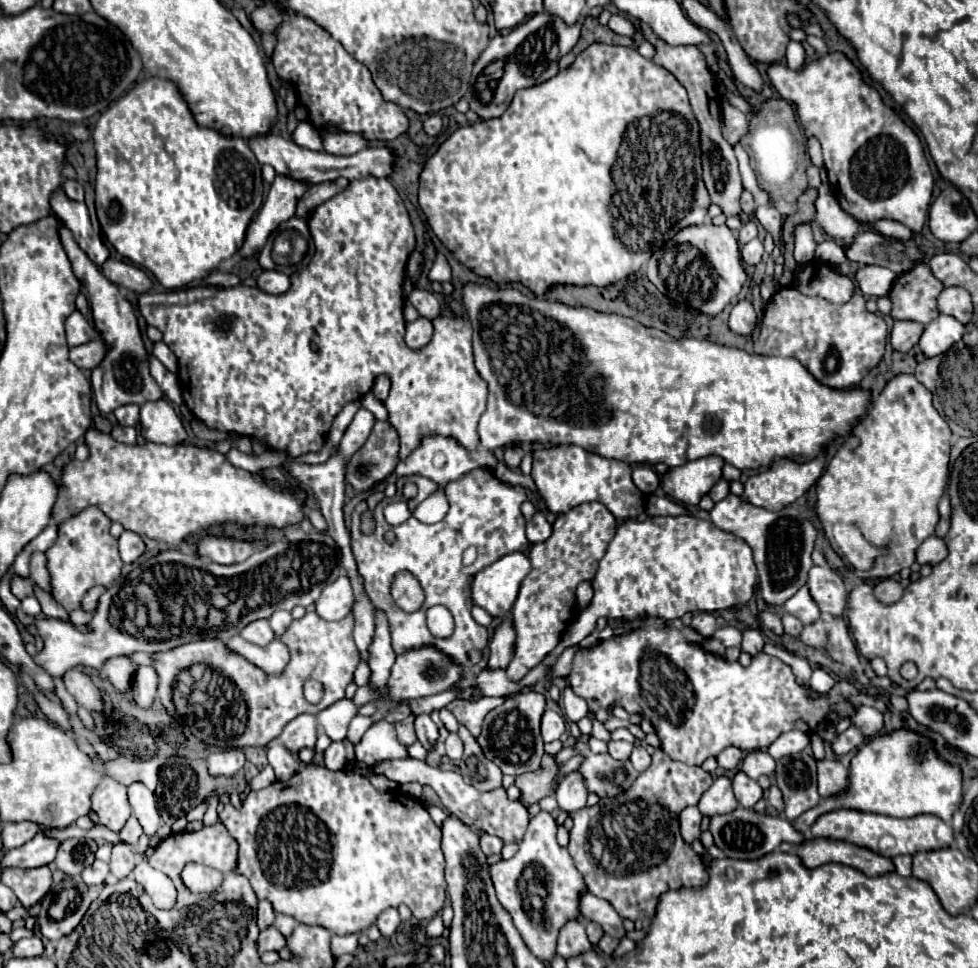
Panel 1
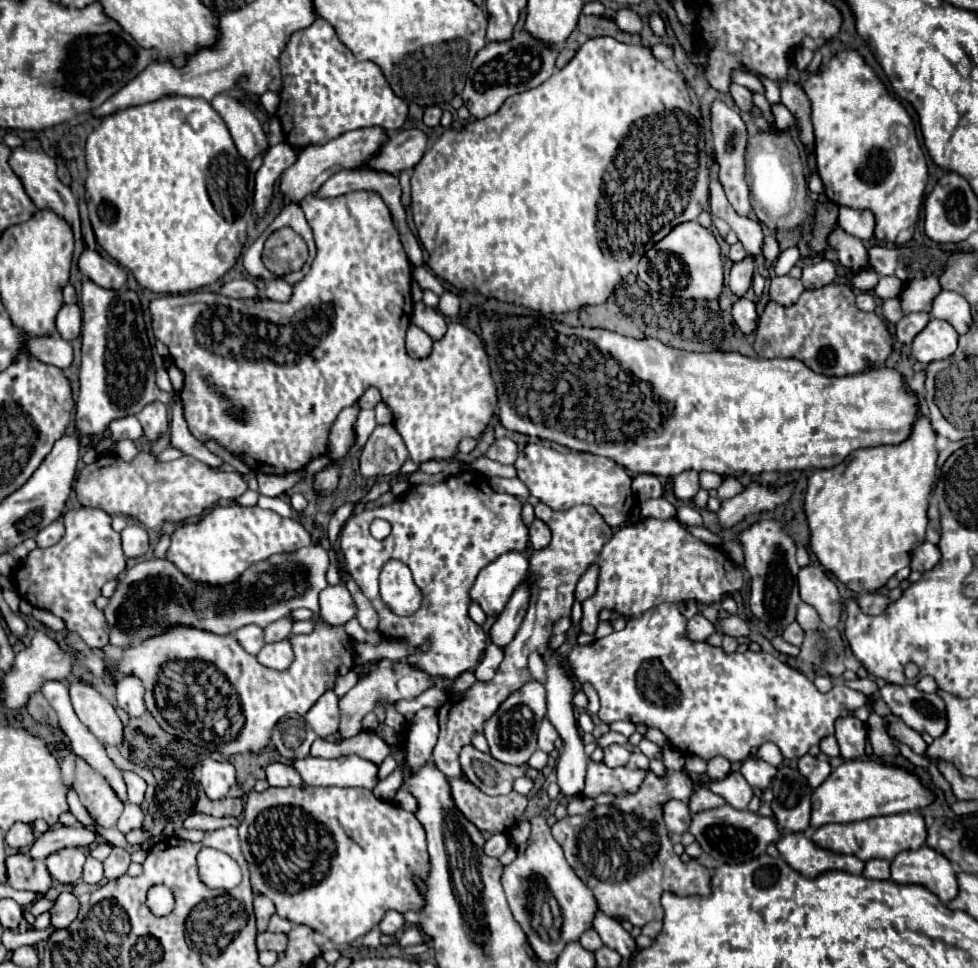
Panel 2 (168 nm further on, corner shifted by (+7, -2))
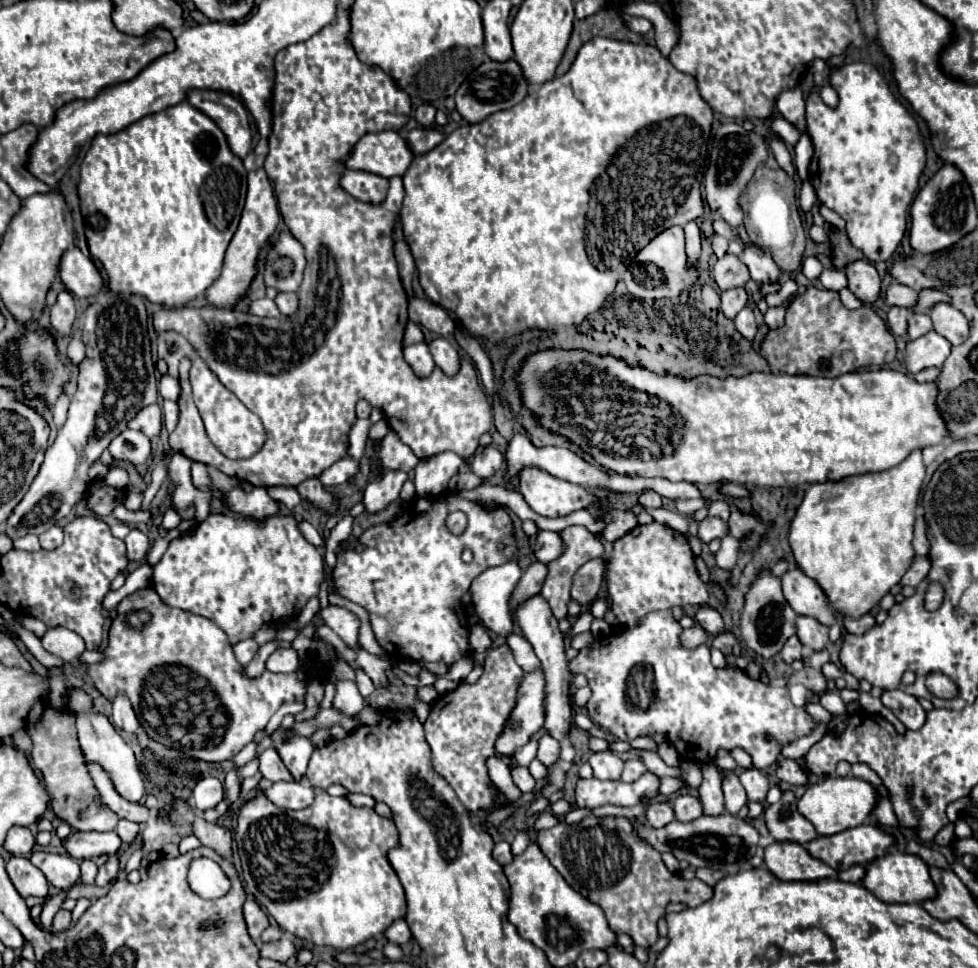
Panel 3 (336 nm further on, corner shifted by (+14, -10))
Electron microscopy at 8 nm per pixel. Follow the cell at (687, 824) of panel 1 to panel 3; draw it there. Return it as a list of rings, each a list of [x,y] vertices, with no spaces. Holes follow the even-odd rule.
[[[658,801],[658,803],[650,803],[646,807],[646,821],[652,827],[664,827],[670,821],[674,821],[674,811],[670,807],[670,803],[666,801]]]

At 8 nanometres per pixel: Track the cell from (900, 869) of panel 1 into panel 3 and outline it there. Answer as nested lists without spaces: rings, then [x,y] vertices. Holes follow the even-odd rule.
[[[852,865],[850,869],[838,871],[838,879],[840,879],[840,881],[858,883],[858,881],[862,881],[862,877],[864,877],[864,867],[860,867],[860,865]]]

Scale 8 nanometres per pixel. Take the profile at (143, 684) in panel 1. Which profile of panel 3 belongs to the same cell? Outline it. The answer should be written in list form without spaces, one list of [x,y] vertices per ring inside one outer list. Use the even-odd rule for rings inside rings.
[[[124,695],[116,697],[116,701],[112,703],[112,725],[118,729],[124,729],[128,733],[134,733],[140,727],[138,719],[134,715],[134,709],[132,709],[128,697],[124,697]]]

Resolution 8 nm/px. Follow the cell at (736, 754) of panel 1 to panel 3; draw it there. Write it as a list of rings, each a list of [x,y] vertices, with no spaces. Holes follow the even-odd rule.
[[[712,763],[702,771],[702,775],[704,775],[704,781],[702,781],[698,793],[700,793],[700,803],[702,803],[702,809],[704,809],[704,815],[722,815],[722,813],[726,813],[722,787],[720,787],[722,777],[720,777],[718,767]]]

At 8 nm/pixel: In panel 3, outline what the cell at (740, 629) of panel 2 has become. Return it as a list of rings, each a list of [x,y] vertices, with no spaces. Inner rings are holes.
[[[708,605],[700,607],[700,609],[696,611],[696,617],[694,617],[694,619],[696,619],[696,623],[698,623],[704,631],[708,631],[710,635],[718,635],[718,633],[726,631],[726,629],[724,629],[724,623],[722,623],[720,613],[718,613],[716,609],[708,607]]]

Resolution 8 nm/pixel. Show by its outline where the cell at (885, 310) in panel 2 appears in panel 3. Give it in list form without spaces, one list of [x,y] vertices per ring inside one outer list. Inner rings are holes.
[[[892,307],[888,311],[886,323],[888,323],[888,329],[894,335],[908,339],[908,309],[904,309],[904,307]]]

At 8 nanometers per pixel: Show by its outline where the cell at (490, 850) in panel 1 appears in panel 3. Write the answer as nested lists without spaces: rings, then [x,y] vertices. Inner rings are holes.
[[[506,841],[496,843],[496,847],[494,847],[494,859],[496,859],[500,865],[512,863],[514,855],[512,855],[512,851],[510,851],[510,843],[506,843]]]

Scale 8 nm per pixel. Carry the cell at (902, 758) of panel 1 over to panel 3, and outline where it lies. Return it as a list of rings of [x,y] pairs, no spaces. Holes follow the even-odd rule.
[[[826,777],[810,785],[798,799],[798,811],[806,817],[820,835],[834,835],[850,827],[858,827],[870,821],[870,813],[878,801],[876,789],[856,777]]]

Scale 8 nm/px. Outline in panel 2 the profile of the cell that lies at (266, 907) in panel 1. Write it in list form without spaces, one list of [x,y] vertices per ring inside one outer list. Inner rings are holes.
[[[255,895],[255,917],[257,917],[257,931],[267,931],[267,921],[275,913],[275,905],[265,895]]]

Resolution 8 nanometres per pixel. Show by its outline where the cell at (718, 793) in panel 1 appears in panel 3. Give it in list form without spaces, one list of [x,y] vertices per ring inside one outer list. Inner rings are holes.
[[[690,793],[678,795],[672,801],[672,809],[674,809],[674,815],[678,821],[694,821],[696,817],[702,817],[700,801],[698,801],[698,797],[694,797]]]

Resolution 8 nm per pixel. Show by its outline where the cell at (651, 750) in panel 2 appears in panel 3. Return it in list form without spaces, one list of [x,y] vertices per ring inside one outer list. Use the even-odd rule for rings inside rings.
[[[728,773],[724,779],[722,779],[722,789],[724,789],[724,801],[726,801],[726,811],[736,815],[744,805],[746,805],[746,793],[744,793],[744,787],[738,779],[736,773]]]

